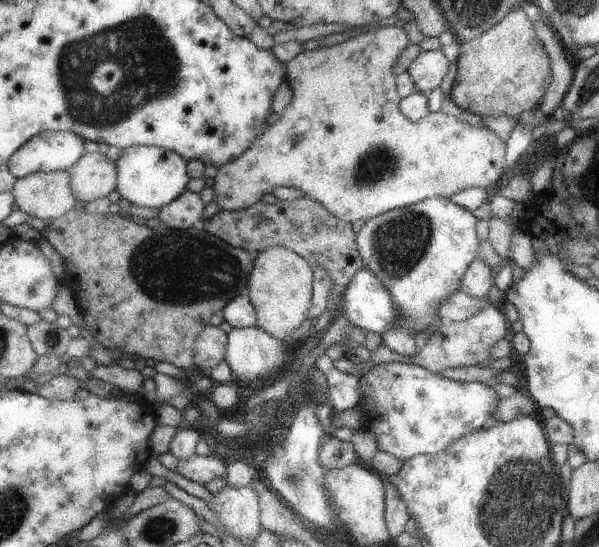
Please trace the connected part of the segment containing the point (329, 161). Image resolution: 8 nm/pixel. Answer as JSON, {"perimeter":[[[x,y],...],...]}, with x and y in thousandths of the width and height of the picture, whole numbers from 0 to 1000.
{"perimeter":[[[641,48],[626,57],[608,59],[581,71],[571,80],[561,84],[531,86],[519,95],[508,93],[494,106],[481,115],[481,154],[491,166],[489,185],[472,207],[466,221],[452,229],[447,241],[441,241],[434,249],[426,267],[421,267],[414,280],[397,293],[381,296],[381,302],[366,307],[361,324],[361,336],[356,340],[359,347],[359,369],[366,373],[367,384],[404,386],[431,369],[444,355],[451,355],[467,342],[484,342],[504,347],[514,362],[528,369],[534,369],[544,377],[551,389],[564,395],[564,399],[578,402],[578,406],[591,408],[594,402],[618,404],[619,399],[631,397],[634,391],[646,389],[651,384],[674,380],[678,377],[693,375],[694,369],[715,364],[721,358],[741,358],[751,364],[758,355],[780,347],[781,344],[801,342],[820,347],[831,338],[840,327],[841,296],[845,296],[845,260],[838,260],[828,241],[815,238],[815,234],[786,229],[783,223],[773,223],[766,214],[741,208],[736,203],[728,207],[716,205],[705,219],[698,223],[684,223],[668,208],[664,201],[664,186],[669,185],[664,172],[666,157],[663,154],[663,137],[658,135],[658,117],[664,110],[664,102],[681,88],[683,71],[678,55],[664,48]]]}

